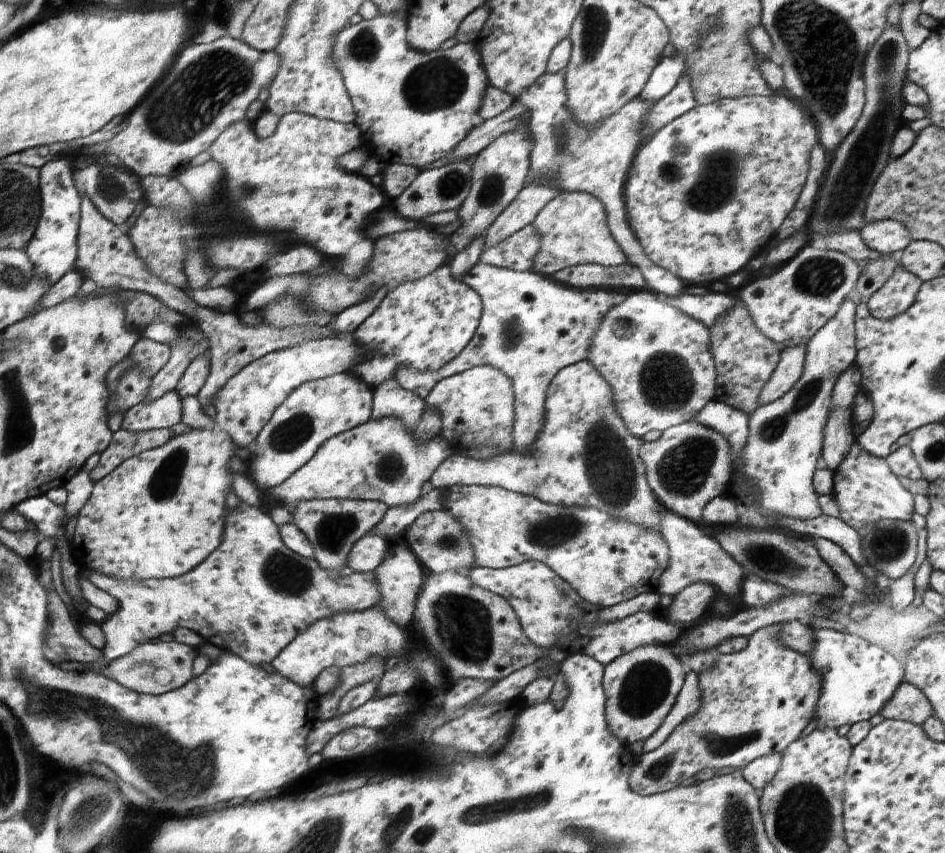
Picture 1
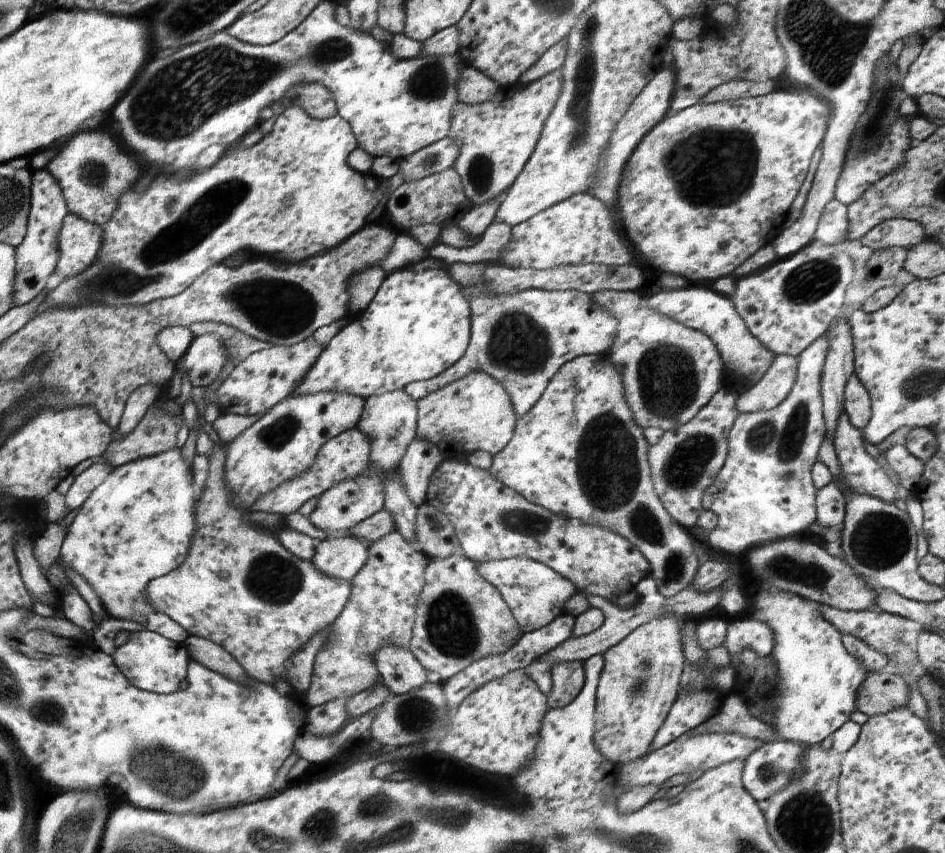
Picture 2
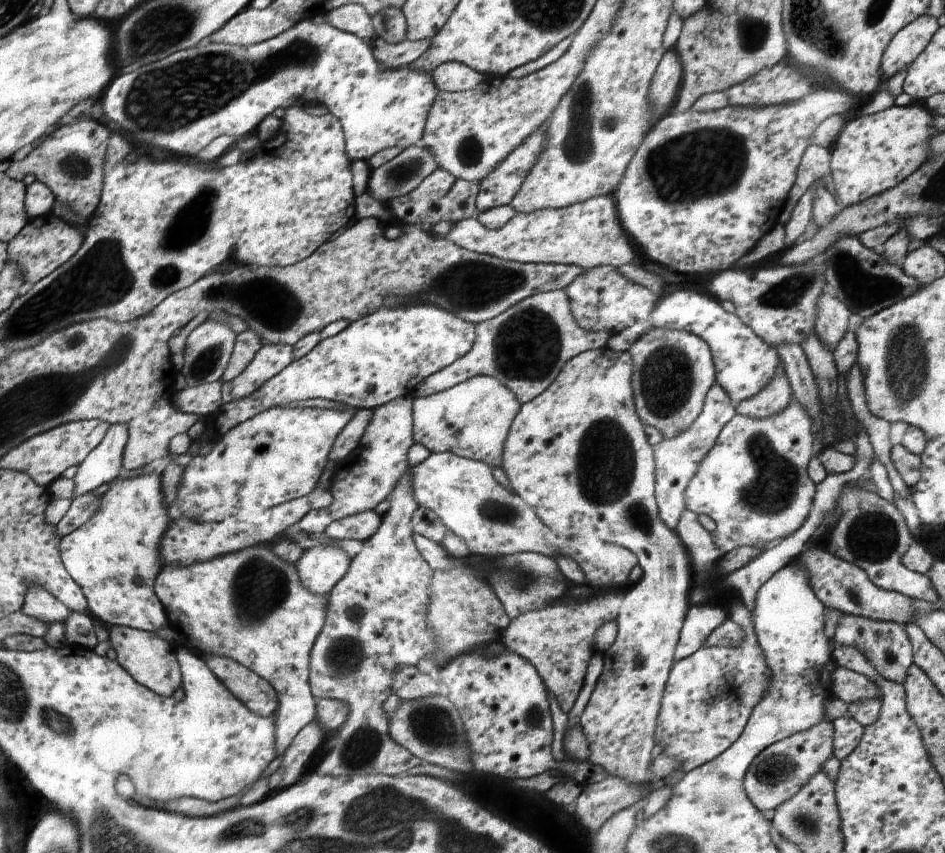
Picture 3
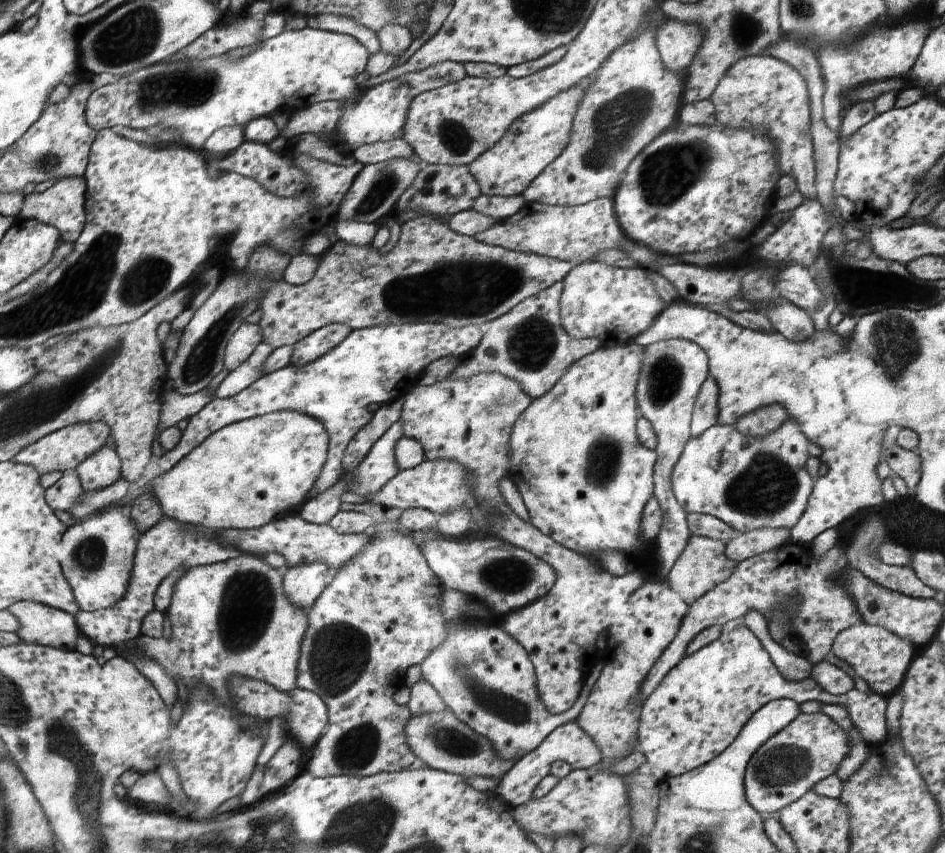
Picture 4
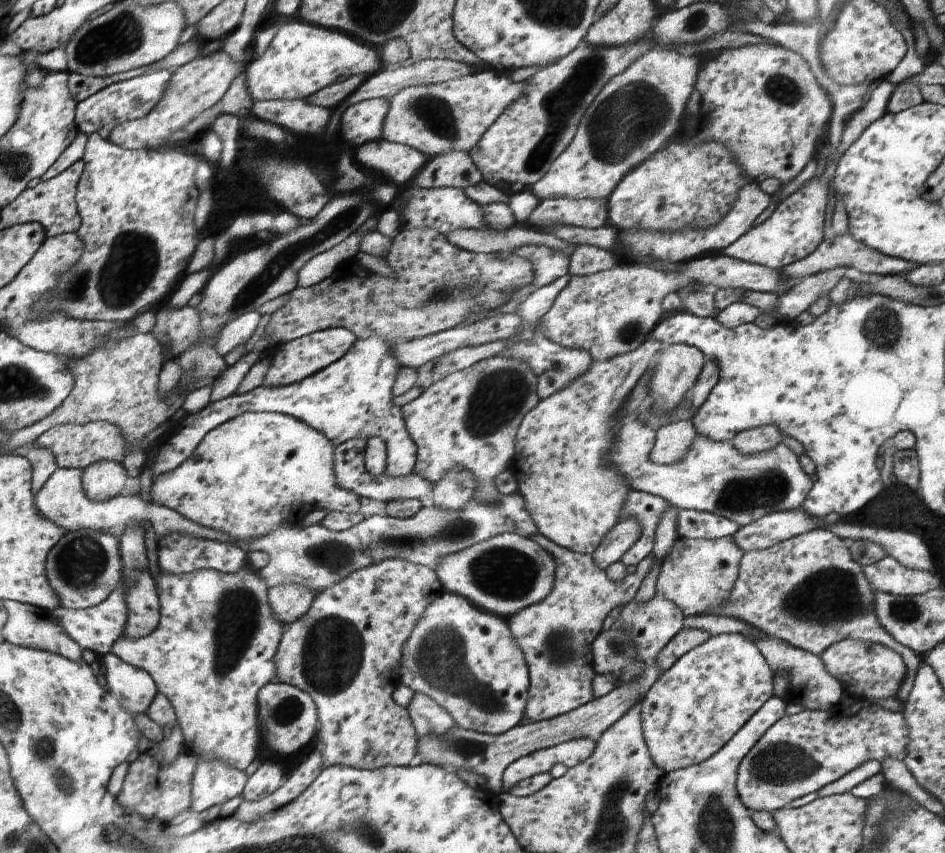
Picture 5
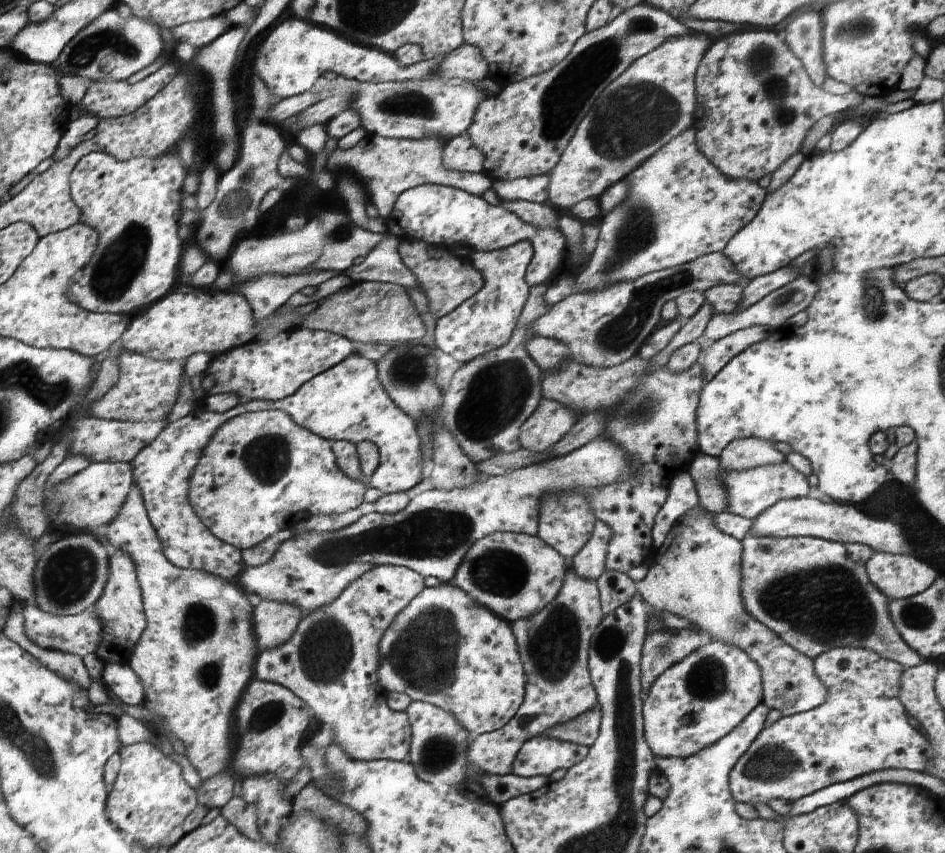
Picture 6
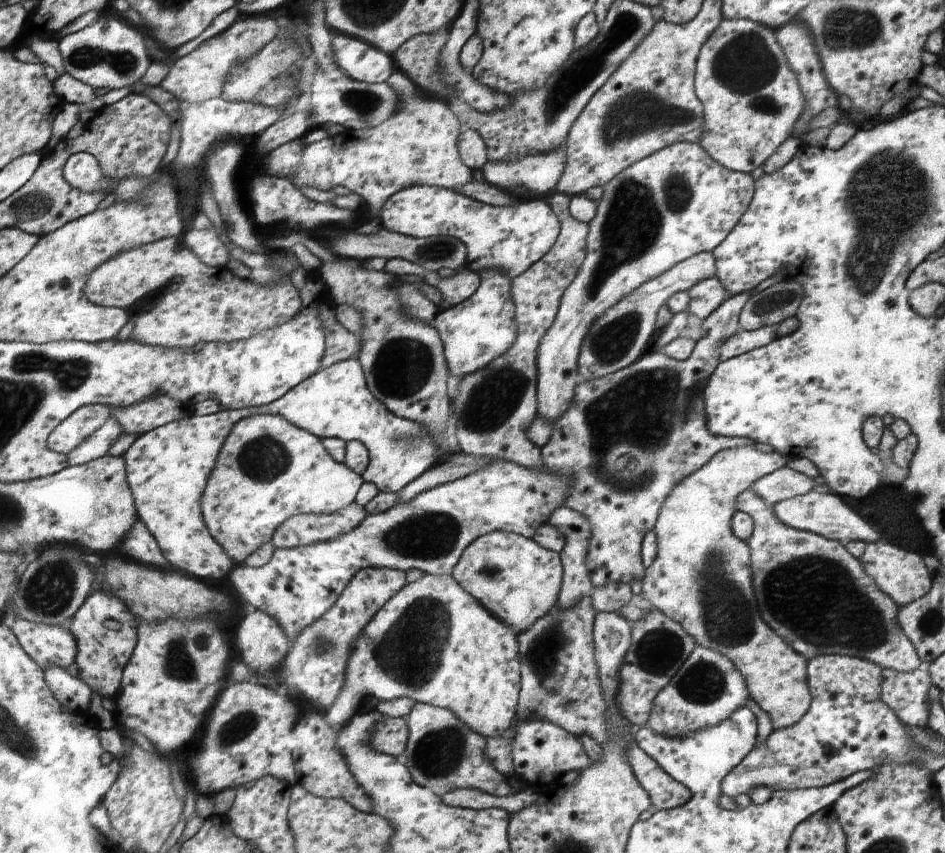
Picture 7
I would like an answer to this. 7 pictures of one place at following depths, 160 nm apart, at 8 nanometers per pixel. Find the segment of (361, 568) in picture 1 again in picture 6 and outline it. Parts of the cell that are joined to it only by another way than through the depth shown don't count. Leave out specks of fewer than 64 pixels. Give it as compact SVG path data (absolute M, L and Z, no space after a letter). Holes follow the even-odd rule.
M259 600L254 617L256 636L264 648L284 645L299 628L302 618L301 610L293 604Z

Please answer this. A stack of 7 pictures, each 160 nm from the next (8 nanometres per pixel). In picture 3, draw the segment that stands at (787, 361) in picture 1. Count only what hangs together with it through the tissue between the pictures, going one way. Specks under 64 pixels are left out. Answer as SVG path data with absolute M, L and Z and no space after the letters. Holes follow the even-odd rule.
M784 368L760 392L739 402L735 412L753 419L765 419L778 414L792 403L792 389Z

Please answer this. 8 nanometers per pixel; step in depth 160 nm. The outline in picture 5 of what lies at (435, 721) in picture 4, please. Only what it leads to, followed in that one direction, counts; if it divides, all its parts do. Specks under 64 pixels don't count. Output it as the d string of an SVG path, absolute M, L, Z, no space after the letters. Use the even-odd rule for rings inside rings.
M816 529L809 533L789 538L764 550L745 552L739 562L739 575L727 601L716 612L743 620L762 633L776 637L793 647L804 649L816 656L834 643L854 639L878 643L896 651L904 659L907 671L903 686L895 696L905 702L910 694L918 667L925 661L912 649L896 642L879 623L874 606L875 591L865 577L861 567L851 557L848 543L834 536L830 531ZM651 660L648 662L645 673L641 674L635 681L614 688L612 692L604 697L596 697L594 700L563 714L561 717L554 717L548 720L536 722L522 722L506 733L491 735L479 733L470 729L454 726L446 734L430 735L419 739L417 742L418 753L422 752L424 762L428 764L457 771L466 769L473 773L486 777L486 788L495 794L502 793L503 774L507 766L517 758L526 756L538 749L545 749L565 743L572 739L591 738L595 743L622 715L625 715L629 708L642 700L645 692L659 678L662 671L659 666Z

